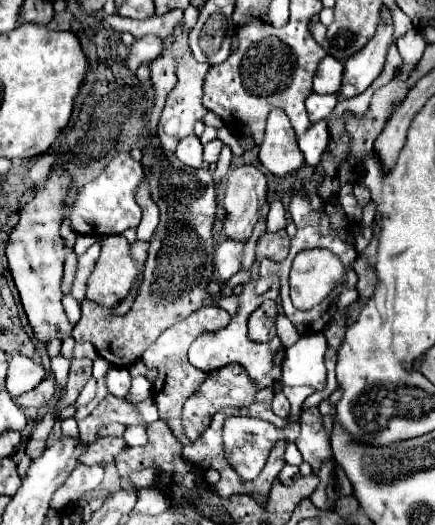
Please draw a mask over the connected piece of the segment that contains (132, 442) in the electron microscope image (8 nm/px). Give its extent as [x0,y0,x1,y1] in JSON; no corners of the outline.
[123,426,147,446]

